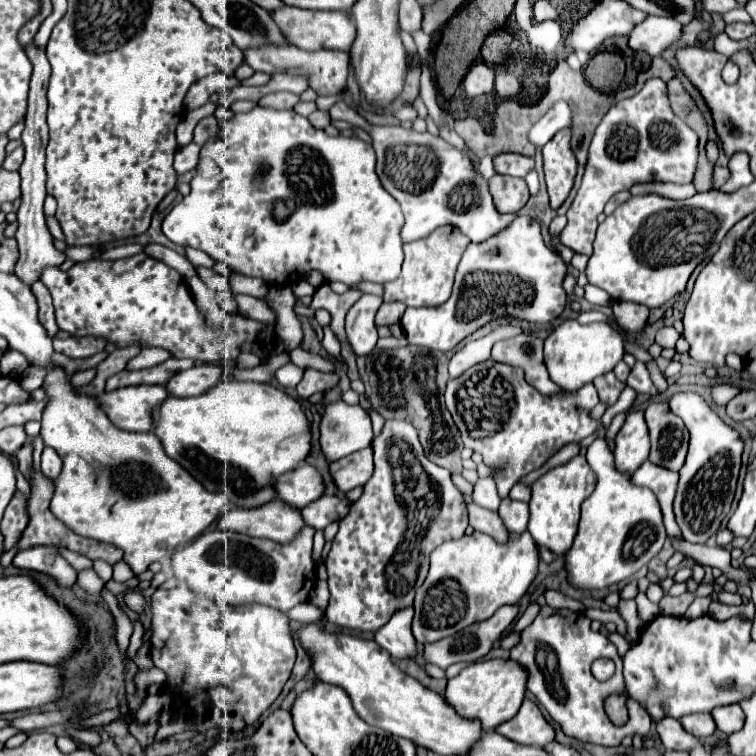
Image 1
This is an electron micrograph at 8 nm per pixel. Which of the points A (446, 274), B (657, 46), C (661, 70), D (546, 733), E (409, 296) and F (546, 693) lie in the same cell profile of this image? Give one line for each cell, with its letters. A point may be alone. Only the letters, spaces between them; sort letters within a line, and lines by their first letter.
A E
B
C
D
F

